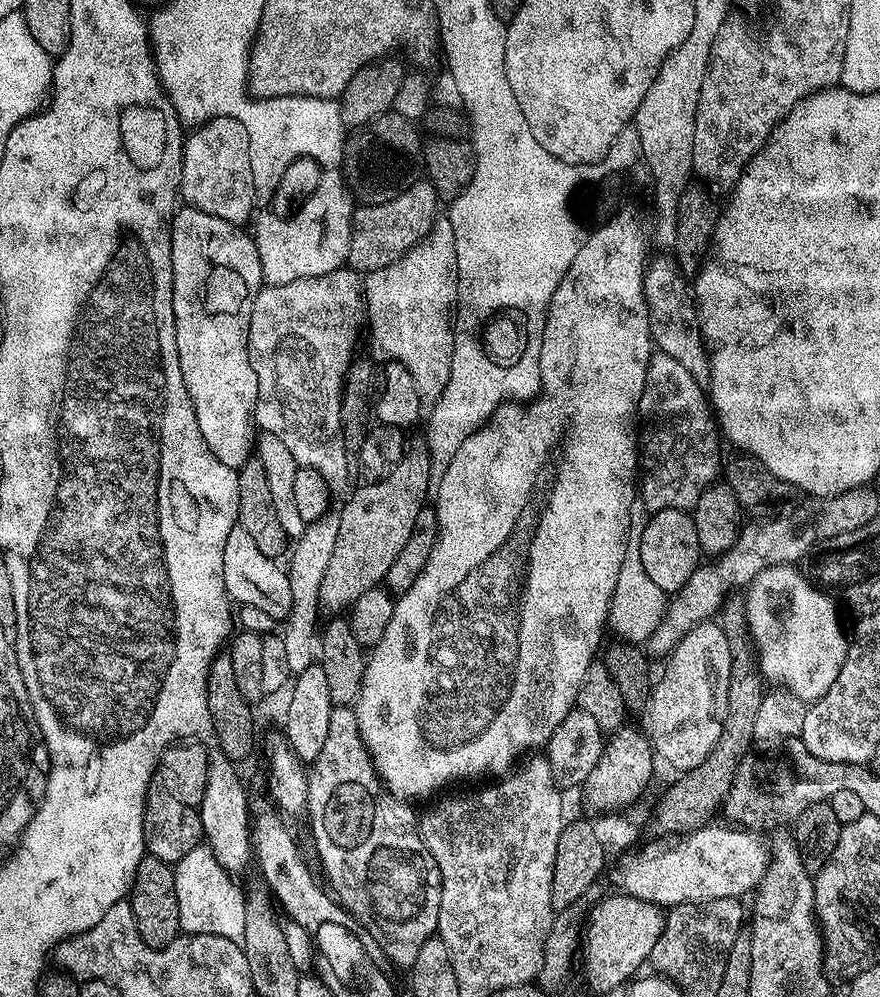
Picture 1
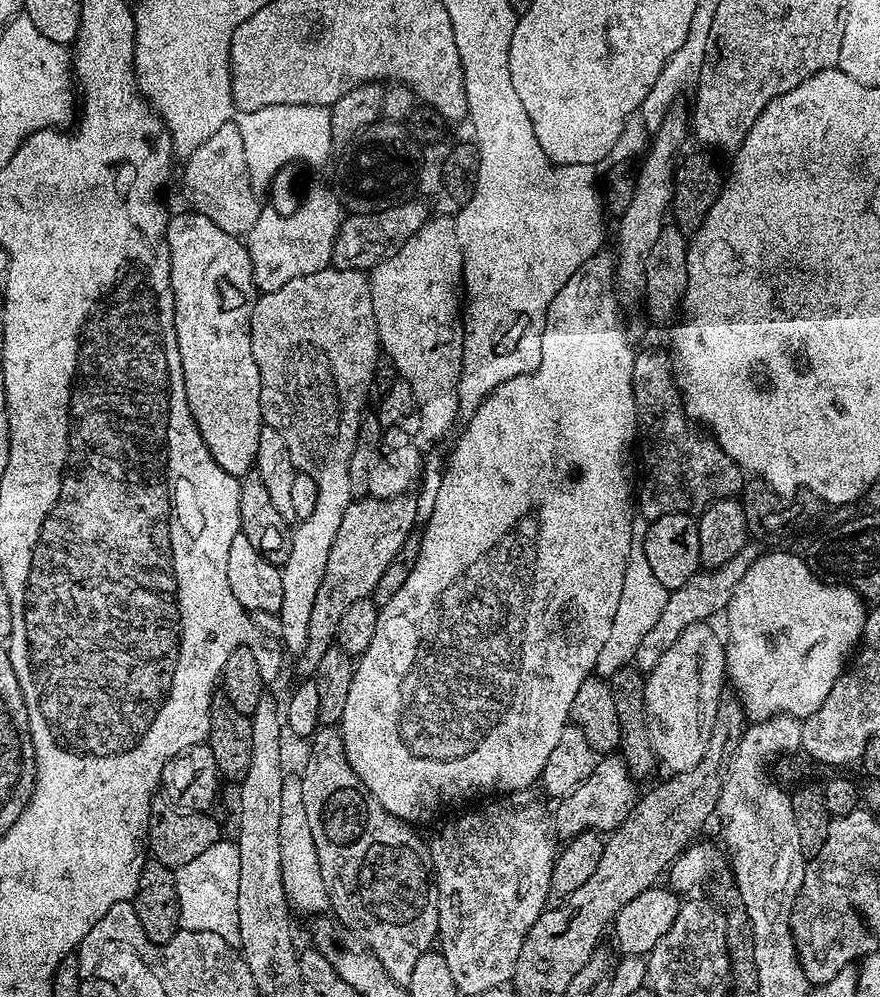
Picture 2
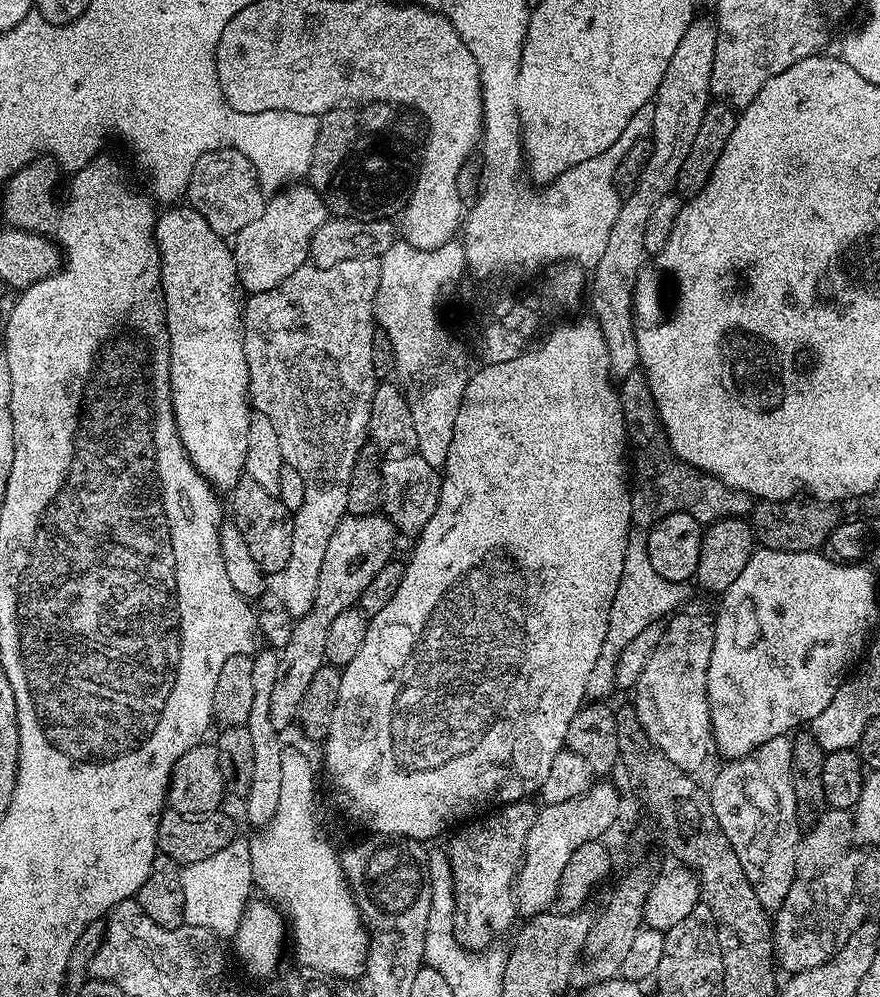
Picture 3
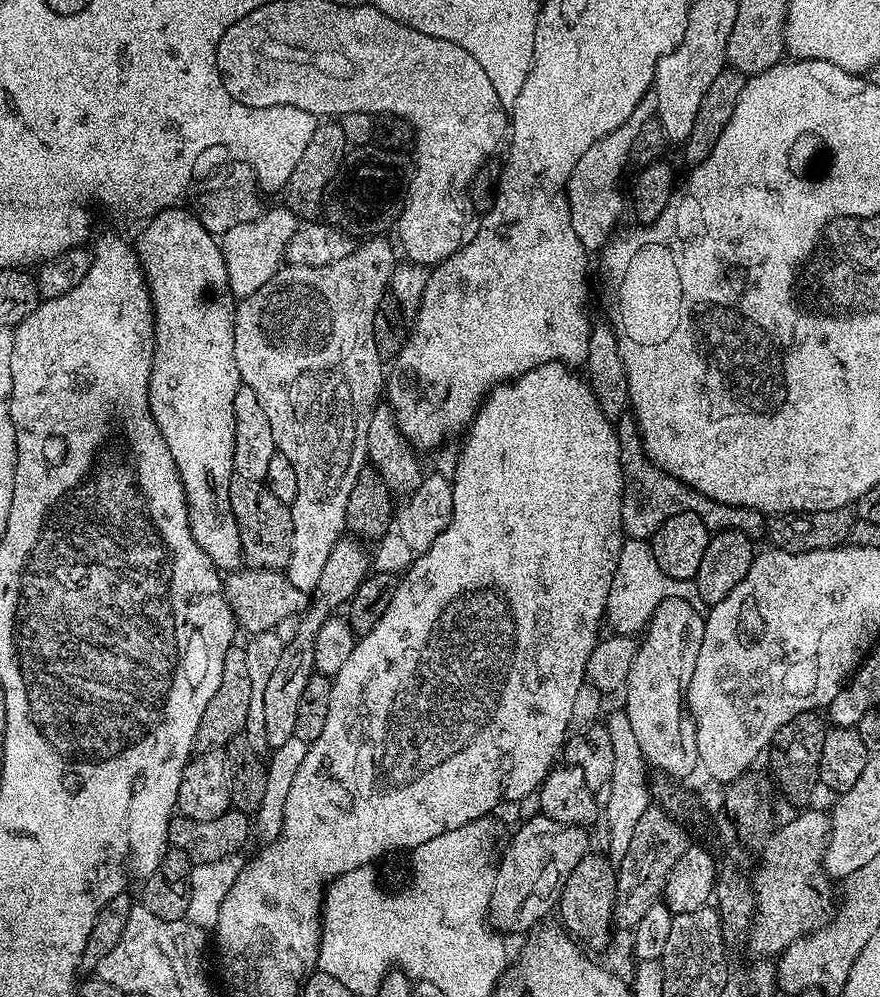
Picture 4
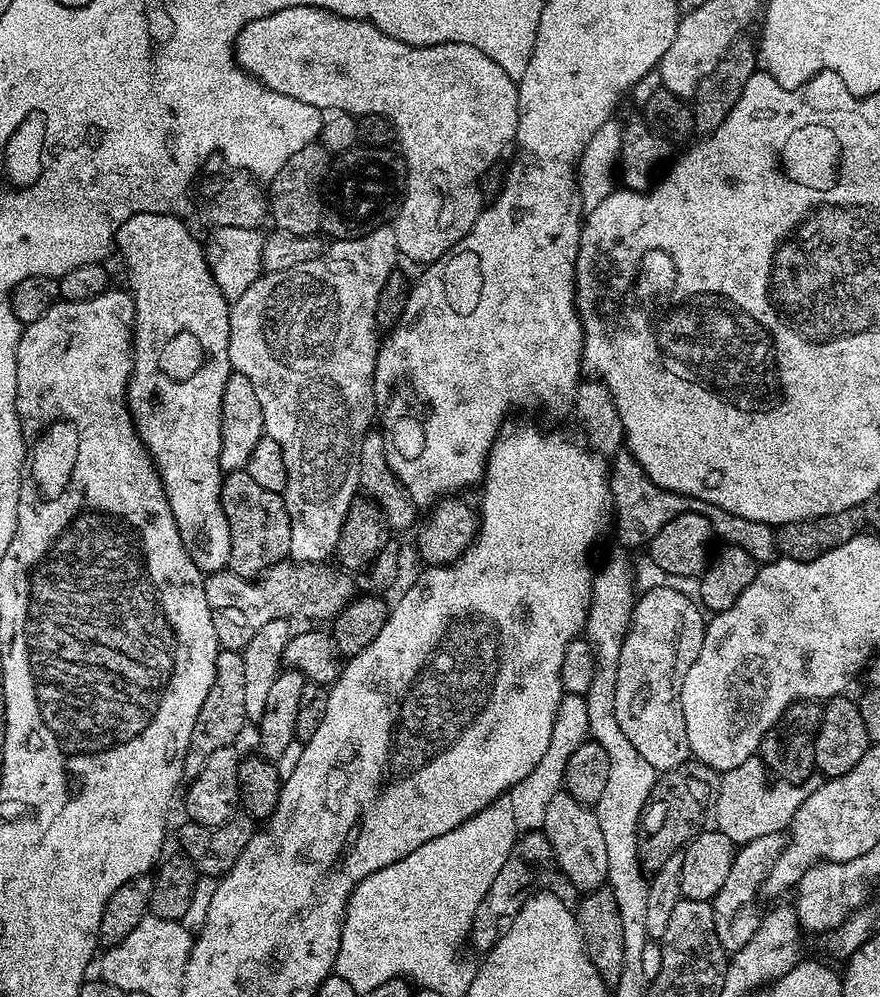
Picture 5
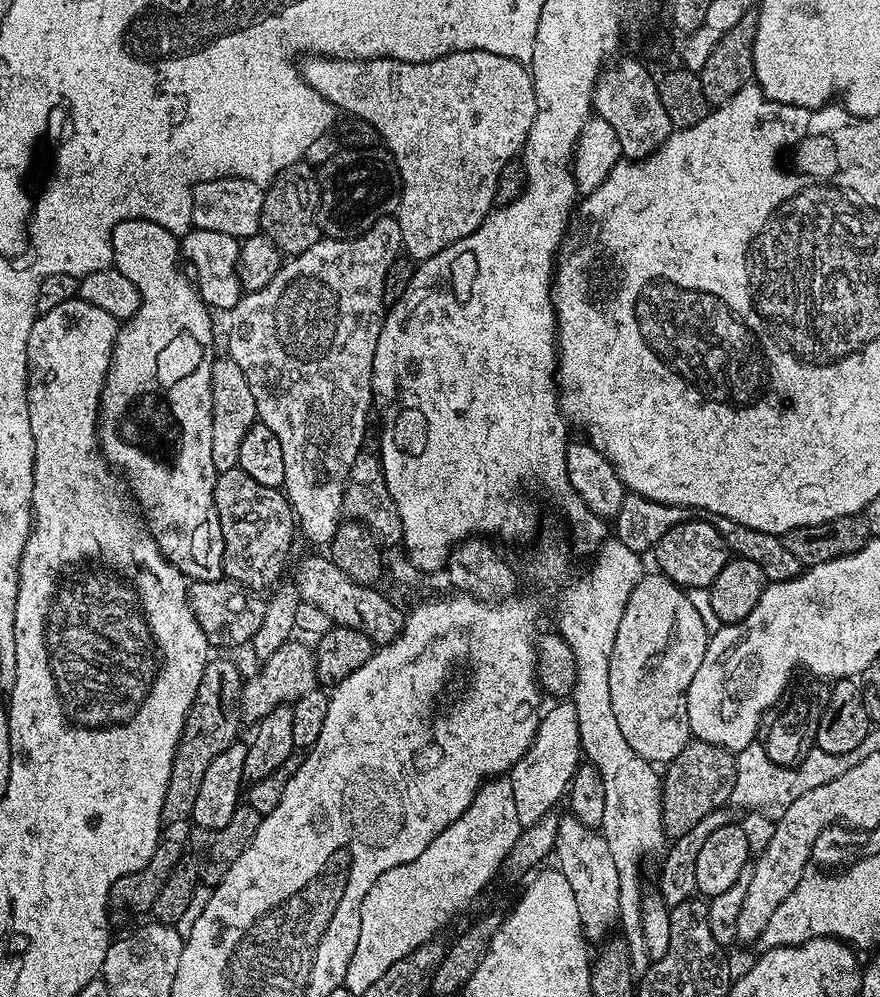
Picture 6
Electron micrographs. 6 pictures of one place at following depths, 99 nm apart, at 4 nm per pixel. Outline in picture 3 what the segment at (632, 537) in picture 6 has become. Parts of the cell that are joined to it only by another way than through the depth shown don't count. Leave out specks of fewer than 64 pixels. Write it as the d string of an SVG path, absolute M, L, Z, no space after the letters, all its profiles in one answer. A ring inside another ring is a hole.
M643 371L631 372L619 381L620 405L624 415L624 428L628 431L628 443L634 456L634 479L630 484L632 494L632 524L649 529L662 518L675 512L690 514L701 526L726 518L751 517L754 497L742 490L726 486L716 476L708 476L702 470L679 460L668 444L668 436L660 425L656 403L648 389L648 379Z

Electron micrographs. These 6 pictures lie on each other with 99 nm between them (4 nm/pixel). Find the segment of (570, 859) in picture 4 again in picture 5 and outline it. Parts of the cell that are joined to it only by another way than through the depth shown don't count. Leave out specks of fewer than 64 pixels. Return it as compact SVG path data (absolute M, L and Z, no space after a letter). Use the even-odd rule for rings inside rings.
M543 831L523 833L510 850L510 858L502 862L502 870L498 870L498 878L490 882L490 890L486 890L486 898L482 898L482 902L478 902L478 910L474 910L474 918L468 931L471 947L473 944L480 954L487 954L500 941L502 934L510 930L514 918L518 918L524 903L535 892L541 891L547 885L544 883L551 878L552 872L556 871L556 855L548 839L544 837Z

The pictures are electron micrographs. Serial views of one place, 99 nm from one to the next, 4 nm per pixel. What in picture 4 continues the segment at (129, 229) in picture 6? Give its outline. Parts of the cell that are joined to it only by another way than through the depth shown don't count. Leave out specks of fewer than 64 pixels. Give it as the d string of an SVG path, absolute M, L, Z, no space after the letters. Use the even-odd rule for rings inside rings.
M187 207L167 208L156 216L151 217L143 225L140 237L134 240L134 247L140 263L144 270L144 280L148 284L148 293L152 295L152 309L156 311L156 345L154 346L154 366L150 374L150 390L148 391L148 401L154 422L158 422L158 430L162 430L162 438L166 438L166 446L170 446L170 458L174 458L174 466L178 466L182 486L186 494L188 503L188 517L190 518L190 530L194 534L194 540L214 562L214 566L221 570L236 570L244 564L242 554L242 538L238 534L238 522L234 522L234 514L230 506L230 482L234 475L232 463L234 462L234 396L242 386L240 375L238 374L238 362L234 358L234 318L236 317L237 297L232 295L228 285L228 275L226 274L226 262L222 258L220 241L213 233L202 226L202 222L196 217L195 211Z

